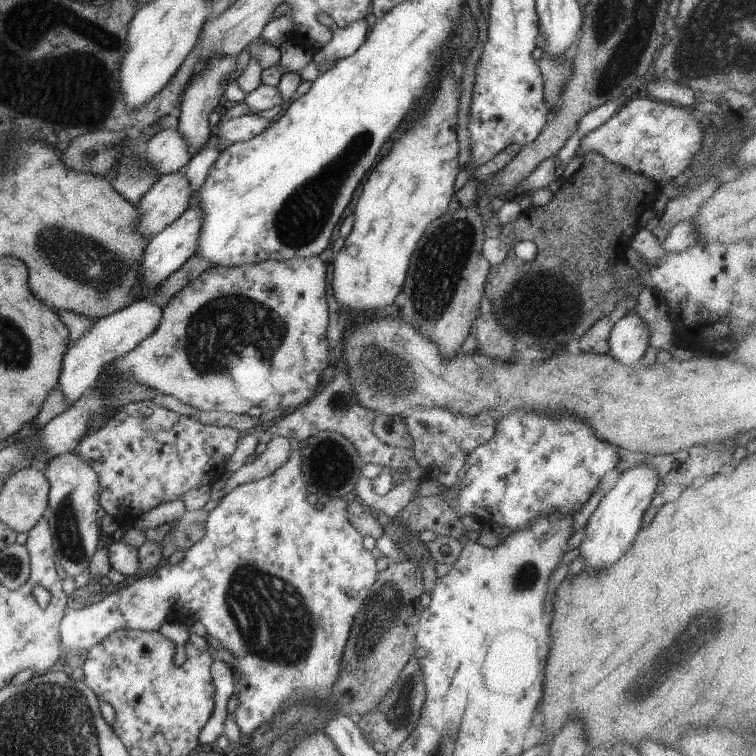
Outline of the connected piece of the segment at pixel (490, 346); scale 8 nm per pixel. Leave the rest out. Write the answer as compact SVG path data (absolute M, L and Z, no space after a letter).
M489 302L481 306L481 310L476 314L472 328L472 336L478 340L476 348L484 356L490 356L492 360L510 360L514 356L514 336L498 322L496 312L491 311Z

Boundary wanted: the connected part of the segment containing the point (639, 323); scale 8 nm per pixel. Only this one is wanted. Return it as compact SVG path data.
M638 313L624 315L610 331L609 355L620 364L632 364L641 361L650 344L648 324Z

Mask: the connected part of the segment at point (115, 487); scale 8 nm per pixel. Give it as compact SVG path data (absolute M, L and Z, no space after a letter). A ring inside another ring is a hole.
M144 400L140 402L132 402L132 404L124 404L124 406L117 407L117 410L115 407L114 414L108 416L108 420L106 420L98 430L92 430L90 434L84 435L84 438L80 440L80 444L76 446L73 453L76 454L76 456L88 460L90 468L93 468L94 472L98 474L98 484L100 488L100 492L98 492L98 500L100 506L104 508L110 516L113 516L120 525L126 525L134 523L141 514L148 512L148 510L152 510L152 508L155 508L158 504L160 505L164 502L176 500L182 496L184 492L188 492L188 490L192 490L192 488L200 488L201 486L208 484L212 486L216 480L227 472L226 462L228 462L230 456L234 454L241 436L242 434L238 432L236 428L202 424L202 422L198 422L198 420L194 420L194 418L190 418L190 416L180 415L168 408L158 406L157 404L154 404L152 400Z

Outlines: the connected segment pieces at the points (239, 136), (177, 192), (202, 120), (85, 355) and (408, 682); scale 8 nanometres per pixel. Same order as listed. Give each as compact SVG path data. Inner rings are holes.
M244 115L239 118L221 117L216 127L216 136L222 142L247 141L258 136L270 126L271 120L259 115Z
M162 174L136 206L140 210L136 232L142 238L152 238L162 232L163 228L186 212L189 200L194 195L186 174Z
M220 56L220 58L214 58L210 60L208 68L196 78L190 78L188 83L185 85L183 90L183 99L177 110L179 115L179 124L177 126L182 134L182 138L186 140L186 144L190 148L196 148L196 153L200 152L206 142L208 142L208 137L210 136L211 126L208 122L208 116L219 109L219 104L224 92L226 92L226 87L228 84L228 78L232 72L236 70L237 56Z
M147 298L136 300L130 306L117 310L110 316L98 319L96 326L92 326L82 338L68 348L68 352L62 360L62 372L58 383L62 388L62 394L68 398L68 402L76 402L86 388L102 378L104 370L109 363L123 357L126 353L134 350L140 342L146 340L152 334L162 320L163 306L152 304Z
M413 655L394 680L394 684L386 690L382 700L374 704L370 712L355 718L362 736L376 752L385 755L390 750L396 751L402 741L416 728L420 720L421 710L426 700L426 676L423 675L419 659Z

